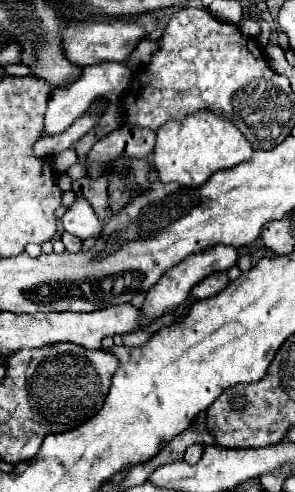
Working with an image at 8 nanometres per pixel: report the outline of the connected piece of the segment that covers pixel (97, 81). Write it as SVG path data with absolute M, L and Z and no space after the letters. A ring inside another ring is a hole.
M101 62L101 64L93 64L93 66L85 66L83 74L77 82L73 82L67 88L59 88L53 90L51 98L49 98L49 106L45 112L45 124L43 124L43 134L45 136L55 136L65 132L79 116L83 116L91 102L99 96L105 96L109 102L117 104L123 100L125 92L129 90L129 84L133 80L133 74L127 74L127 66L125 64L115 64L115 62Z

